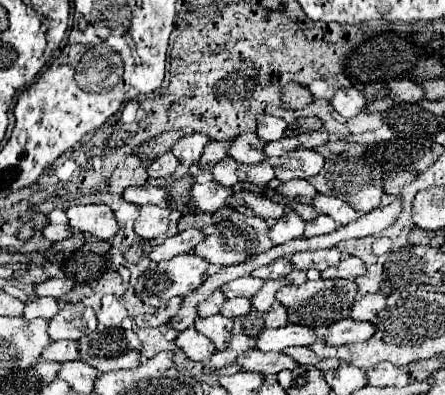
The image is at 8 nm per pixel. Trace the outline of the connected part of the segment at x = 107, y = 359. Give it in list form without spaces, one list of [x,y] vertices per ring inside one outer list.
[[[109,327],[83,335],[79,339],[81,359],[101,373],[117,369],[135,369],[141,365],[141,341],[133,329],[125,331],[121,327]]]

